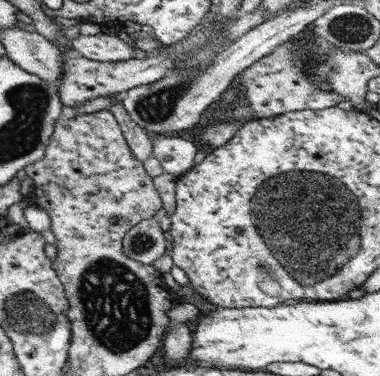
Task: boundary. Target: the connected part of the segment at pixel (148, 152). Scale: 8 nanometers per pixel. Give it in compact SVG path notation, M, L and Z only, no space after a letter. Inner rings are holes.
M122 101L113 103L108 109L113 112L123 137L137 160L143 163L143 161L152 157L152 143L149 134L143 128L140 128L135 121L131 121L131 115L129 115L127 109L123 108Z

